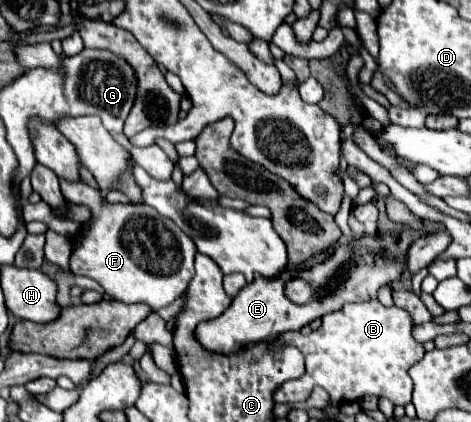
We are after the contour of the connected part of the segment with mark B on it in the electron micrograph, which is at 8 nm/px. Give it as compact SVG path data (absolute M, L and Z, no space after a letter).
M369 301L369 303L349 303L341 311L325 315L321 327L315 329L309 335L301 335L299 331L283 333L279 337L279 343L289 343L289 345L295 345L295 347L303 349L307 371L297 381L287 381L285 385L281 385L275 393L275 401L277 403L303 403L303 401L307 401L313 387L319 385L319 387L329 391L333 403L359 401L367 395L385 397L393 405L411 403L413 383L411 383L411 377L409 377L407 371L409 371L411 365L415 365L425 355L423 343L415 341L411 331L413 331L413 319L405 309L399 309L399 307L389 307L387 309L379 301Z

